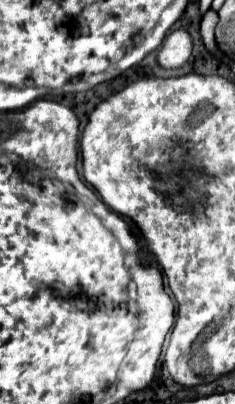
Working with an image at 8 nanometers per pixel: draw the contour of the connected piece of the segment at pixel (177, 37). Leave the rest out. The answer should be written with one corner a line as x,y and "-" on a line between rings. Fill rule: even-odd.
174,30
162,42
158,62
164,68
180,68
192,54
192,36
186,30

